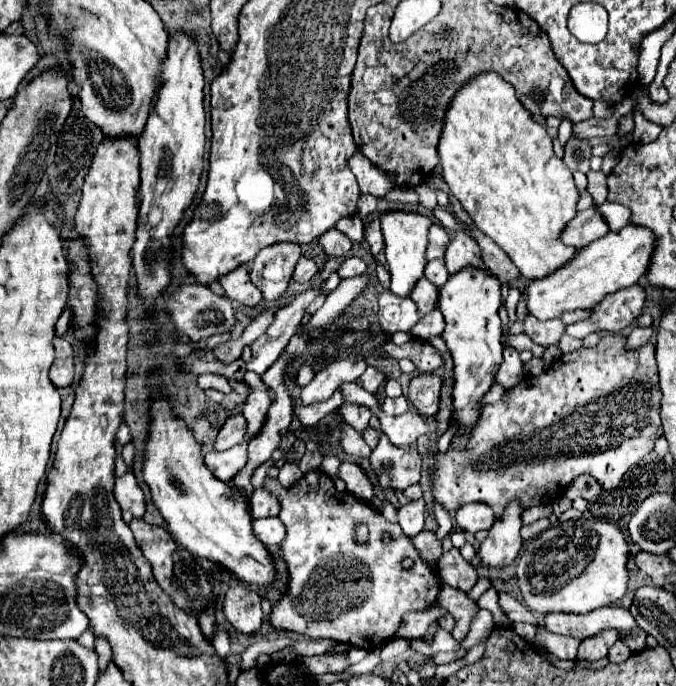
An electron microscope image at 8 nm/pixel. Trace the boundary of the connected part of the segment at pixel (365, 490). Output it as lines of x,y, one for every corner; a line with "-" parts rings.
343,462
339,472
337,472
337,478
345,480
347,484
347,490
353,492
355,496
363,498
363,500
373,500
375,492
373,492
373,484
369,480
369,476
365,474
365,470
357,464
357,462

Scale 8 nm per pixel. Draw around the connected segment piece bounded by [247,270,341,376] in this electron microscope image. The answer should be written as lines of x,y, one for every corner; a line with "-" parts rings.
335,270
329,274
329,278
325,278
321,288
307,288
305,292
297,294
291,304
283,306
283,310
277,312
275,322
269,326
269,332
265,336
257,338
257,342
253,342
253,346
251,346
253,360
247,364
247,370
253,370
261,376
279,358
279,354
287,346
289,338
295,334
307,306
317,296
327,296
335,286
339,286
339,282
341,282
341,276

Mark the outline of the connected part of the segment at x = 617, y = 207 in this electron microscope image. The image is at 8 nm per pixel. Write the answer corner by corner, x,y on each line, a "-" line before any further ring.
605,202
597,208
599,208
601,216
607,220
607,226
609,226
611,232
617,232
617,230
621,230
623,226
629,224
629,216
631,216
629,208
621,206
621,204
609,204
609,202

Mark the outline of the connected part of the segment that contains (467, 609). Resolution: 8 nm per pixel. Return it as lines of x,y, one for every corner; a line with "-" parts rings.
451,586
441,588
439,602
455,618
455,628
453,628
451,636
455,640
463,642
463,638
467,638
467,632
469,632
469,626
471,626
473,618
479,612
479,606
475,604
475,600
469,600
469,596
465,592
459,592
457,588
451,588

